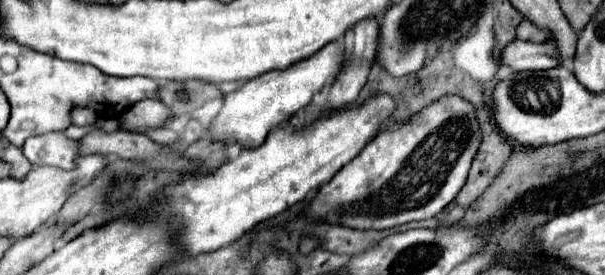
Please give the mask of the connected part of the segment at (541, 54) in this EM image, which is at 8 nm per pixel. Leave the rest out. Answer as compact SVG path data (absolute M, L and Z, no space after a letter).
M513 40L501 50L501 64L521 72L521 70L547 70L559 66L557 48L551 42L531 44L523 40Z

